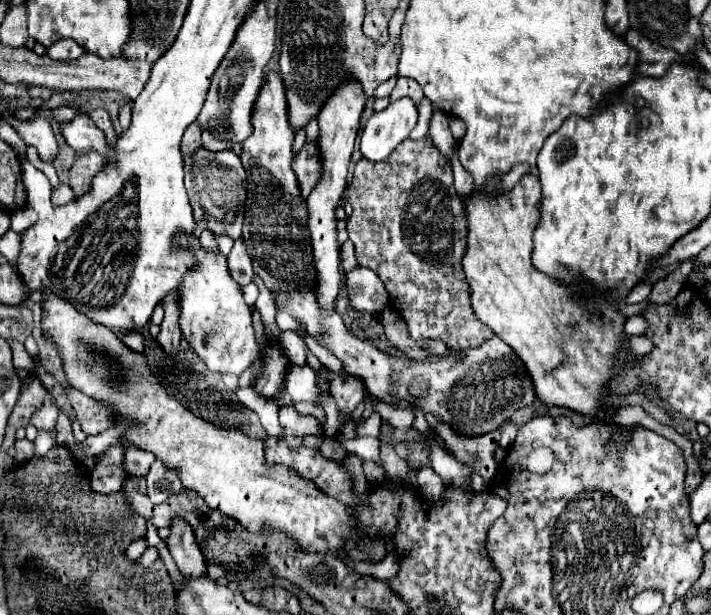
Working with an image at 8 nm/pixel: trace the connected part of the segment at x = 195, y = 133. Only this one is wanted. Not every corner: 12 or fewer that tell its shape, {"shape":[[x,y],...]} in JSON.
{"shape":[[194,121],[182,139],[182,157],[200,145],[200,125]]}

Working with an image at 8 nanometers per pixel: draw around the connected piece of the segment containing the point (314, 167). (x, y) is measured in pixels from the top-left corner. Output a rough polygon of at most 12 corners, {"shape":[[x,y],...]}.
{"shape":[[304,145],[294,157],[302,199],[320,177],[318,145]]}

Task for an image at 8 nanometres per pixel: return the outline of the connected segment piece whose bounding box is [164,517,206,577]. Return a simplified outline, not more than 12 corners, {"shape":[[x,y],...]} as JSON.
{"shape":[[172,519],[166,541],[180,573],[206,573],[192,527]]}

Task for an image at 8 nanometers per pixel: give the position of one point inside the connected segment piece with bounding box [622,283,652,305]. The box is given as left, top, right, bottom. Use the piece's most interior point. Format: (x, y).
(642, 290)

